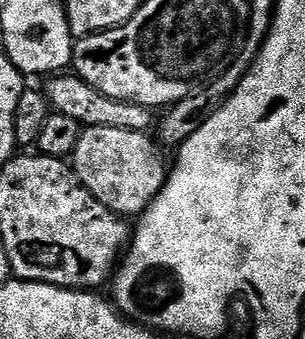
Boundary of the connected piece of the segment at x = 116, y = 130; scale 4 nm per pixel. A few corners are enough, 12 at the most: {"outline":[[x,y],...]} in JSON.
{"outline":[[89,125],[70,164],[98,203],[132,219],[166,165],[148,133]]}

